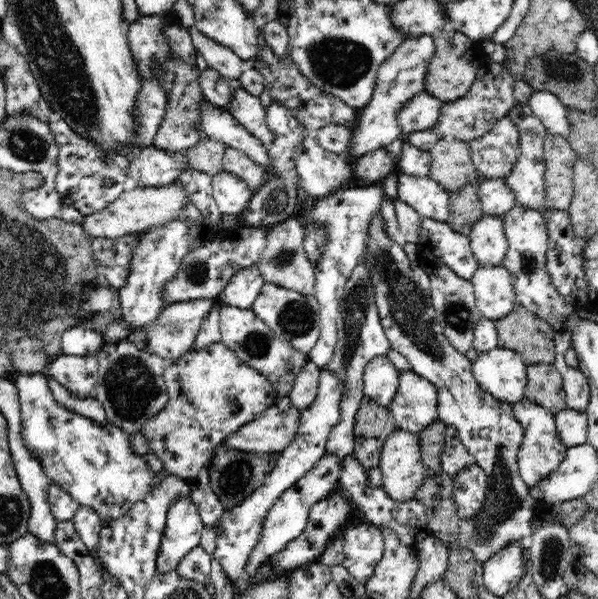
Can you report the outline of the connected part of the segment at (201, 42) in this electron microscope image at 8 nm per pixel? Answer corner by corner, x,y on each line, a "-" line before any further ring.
193,26
190,29
193,45
208,62
209,68
216,70
221,77
230,81
238,81
245,69
244,61
230,49
215,43
201,35

